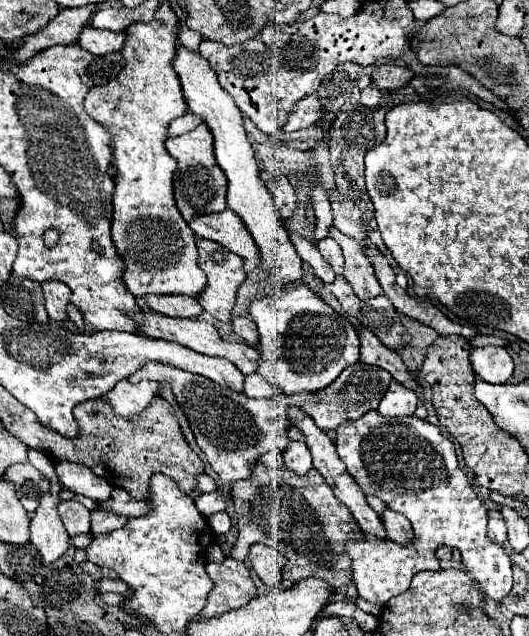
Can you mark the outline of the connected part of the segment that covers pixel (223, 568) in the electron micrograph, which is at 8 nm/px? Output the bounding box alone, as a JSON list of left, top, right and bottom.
[195,559,257,619]

